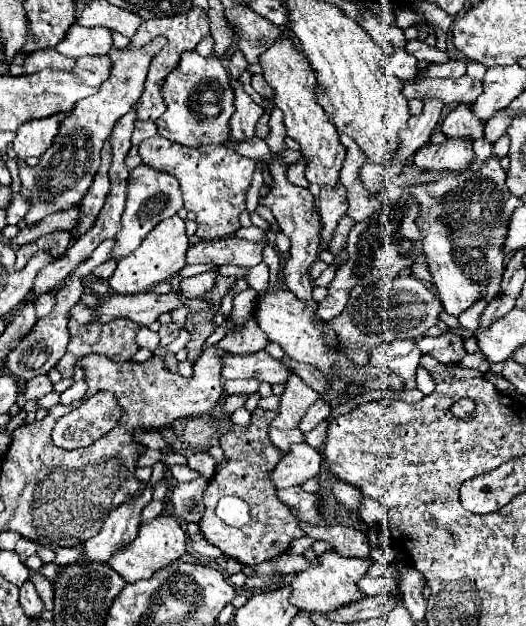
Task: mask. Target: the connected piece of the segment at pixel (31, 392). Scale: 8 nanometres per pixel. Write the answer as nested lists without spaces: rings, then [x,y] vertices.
[[[37,376],[37,378],[31,378],[29,382],[25,382],[23,396],[25,396],[25,400],[37,400],[37,398],[49,394],[51,390],[53,390],[53,384],[49,382],[49,376]]]

